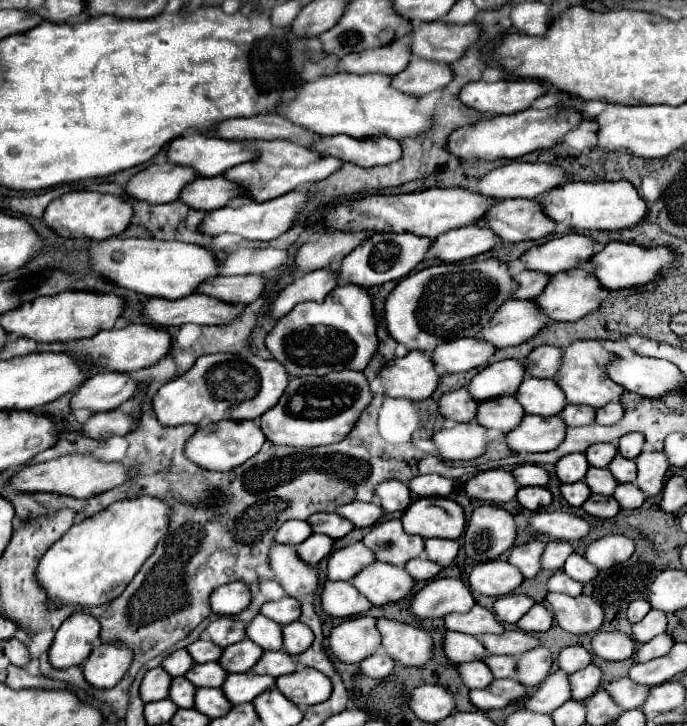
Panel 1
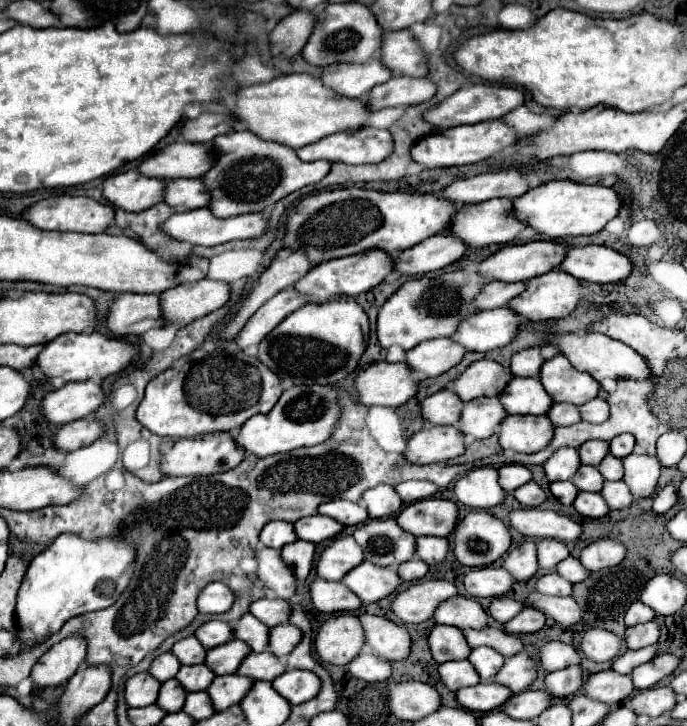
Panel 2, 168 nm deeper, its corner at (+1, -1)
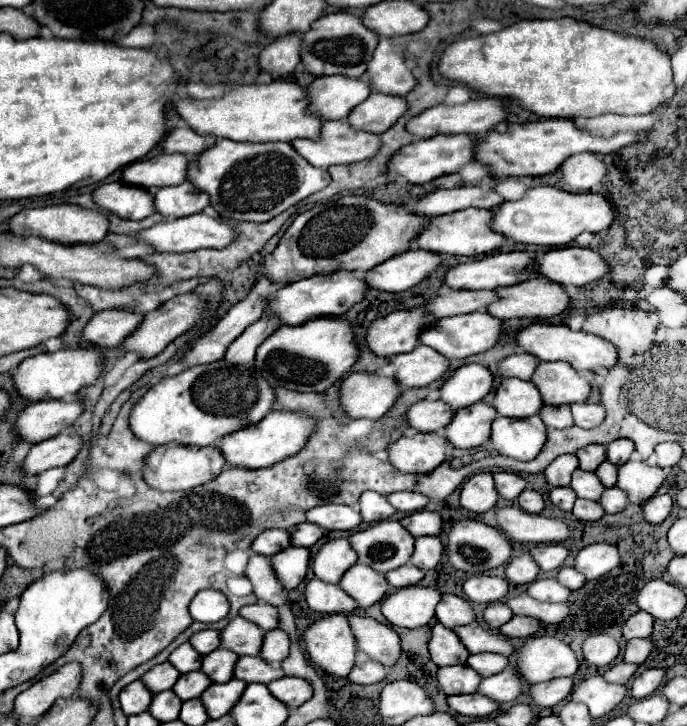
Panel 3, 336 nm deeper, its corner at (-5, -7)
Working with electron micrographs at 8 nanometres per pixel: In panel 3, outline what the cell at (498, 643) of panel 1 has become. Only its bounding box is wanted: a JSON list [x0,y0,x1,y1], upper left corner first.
[454,624,516,656]

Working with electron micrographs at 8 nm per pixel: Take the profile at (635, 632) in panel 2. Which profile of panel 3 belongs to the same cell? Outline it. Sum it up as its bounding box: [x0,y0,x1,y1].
[624,638,654,664]

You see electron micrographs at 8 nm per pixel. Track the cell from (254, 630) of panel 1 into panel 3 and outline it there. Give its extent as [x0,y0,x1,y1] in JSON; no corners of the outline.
[222,616,264,656]

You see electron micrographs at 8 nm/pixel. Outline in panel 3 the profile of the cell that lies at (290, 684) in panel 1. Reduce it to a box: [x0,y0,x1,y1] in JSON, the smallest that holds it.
[268,676,312,708]

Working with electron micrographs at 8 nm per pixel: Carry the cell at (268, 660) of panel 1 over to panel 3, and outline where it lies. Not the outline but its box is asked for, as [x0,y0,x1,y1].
[234,656,284,684]

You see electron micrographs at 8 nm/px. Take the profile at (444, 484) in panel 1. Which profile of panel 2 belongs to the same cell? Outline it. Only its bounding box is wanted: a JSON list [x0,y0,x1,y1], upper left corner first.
[394,480,438,504]

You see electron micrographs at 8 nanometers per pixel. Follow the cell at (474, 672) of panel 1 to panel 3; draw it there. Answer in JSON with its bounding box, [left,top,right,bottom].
[437,664,482,696]

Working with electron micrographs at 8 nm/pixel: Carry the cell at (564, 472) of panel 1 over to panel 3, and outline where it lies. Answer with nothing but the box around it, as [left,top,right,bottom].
[546,454,578,486]

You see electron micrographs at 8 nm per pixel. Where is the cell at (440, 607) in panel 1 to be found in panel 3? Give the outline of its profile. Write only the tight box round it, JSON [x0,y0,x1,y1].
[382,586,440,628]

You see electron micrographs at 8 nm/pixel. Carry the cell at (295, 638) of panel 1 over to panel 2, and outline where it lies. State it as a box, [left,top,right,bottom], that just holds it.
[268,624,302,658]

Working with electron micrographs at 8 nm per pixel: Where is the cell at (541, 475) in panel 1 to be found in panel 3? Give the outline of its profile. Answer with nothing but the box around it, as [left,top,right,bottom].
[494,472,528,500]

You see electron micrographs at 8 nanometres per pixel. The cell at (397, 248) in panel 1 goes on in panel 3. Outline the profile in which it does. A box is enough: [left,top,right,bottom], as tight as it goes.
[264,270,368,326]

